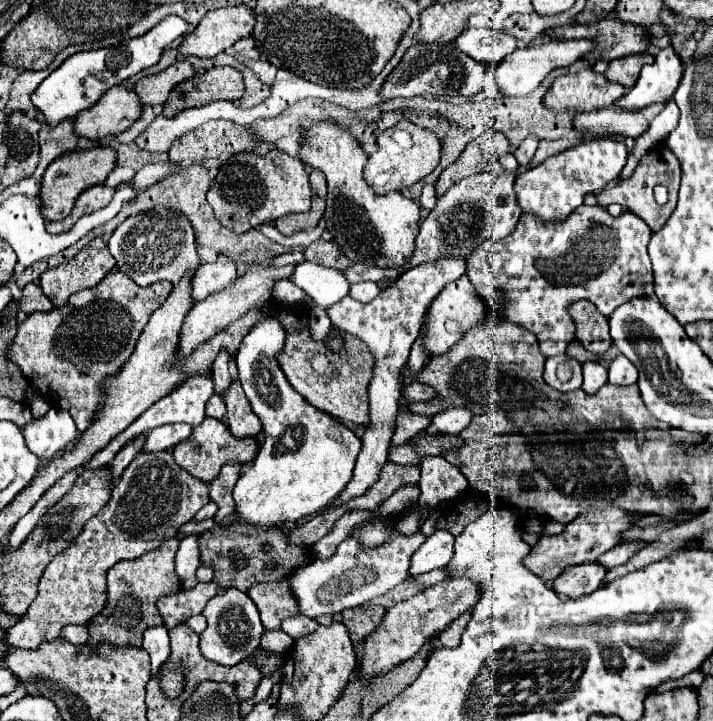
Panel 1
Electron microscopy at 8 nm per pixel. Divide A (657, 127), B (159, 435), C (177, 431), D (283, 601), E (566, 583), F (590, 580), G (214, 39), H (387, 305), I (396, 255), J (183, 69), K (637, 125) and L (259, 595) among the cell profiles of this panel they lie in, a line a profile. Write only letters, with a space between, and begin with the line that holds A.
A
B C
D L
E F
G
H
I
J
K

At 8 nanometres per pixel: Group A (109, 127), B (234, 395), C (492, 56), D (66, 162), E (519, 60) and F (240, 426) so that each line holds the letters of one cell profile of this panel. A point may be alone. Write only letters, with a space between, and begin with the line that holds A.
A
B F
C
D
E

